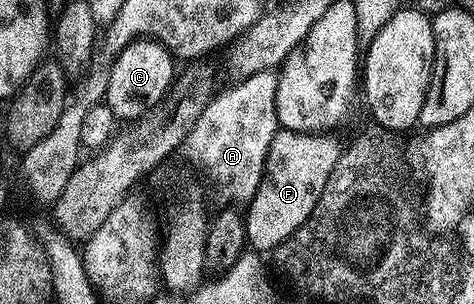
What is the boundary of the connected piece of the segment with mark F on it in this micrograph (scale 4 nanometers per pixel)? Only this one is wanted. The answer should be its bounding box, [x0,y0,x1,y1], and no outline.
[245,128,341,255]

